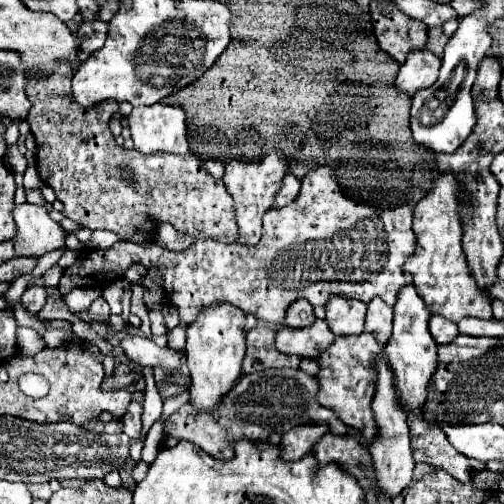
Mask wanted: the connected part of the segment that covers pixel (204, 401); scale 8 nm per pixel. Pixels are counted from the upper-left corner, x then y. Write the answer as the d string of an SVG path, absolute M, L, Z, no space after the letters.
M221 303L211 305L199 313L197 321L187 327L187 367L191 371L189 403L197 411L213 411L213 407L223 401L223 397L235 387L241 377L241 363L245 357L245 333L243 333L245 313L233 305Z

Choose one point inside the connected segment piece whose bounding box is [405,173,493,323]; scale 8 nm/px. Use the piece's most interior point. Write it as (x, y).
(440, 273)

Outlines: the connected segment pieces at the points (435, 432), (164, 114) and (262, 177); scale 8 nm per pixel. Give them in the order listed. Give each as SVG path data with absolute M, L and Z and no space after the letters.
M411 415L407 421L411 429L411 451L415 463L427 463L433 469L443 469L461 483L471 481L475 473L485 469L485 463L463 457L447 441L445 433L439 431L439 427L427 425L425 417Z
M163 103L135 107L129 115L129 129L139 153L185 155L189 151L185 111L181 107Z
M275 153L267 155L263 161L259 163L243 163L243 161L229 161L225 163L225 177L223 183L227 185L229 195L235 201L235 213L237 213L237 225L239 225L239 243L245 245L255 245L261 237L261 217L265 215L265 211L271 207L279 187L281 187L281 179L287 173L287 159L279 157Z

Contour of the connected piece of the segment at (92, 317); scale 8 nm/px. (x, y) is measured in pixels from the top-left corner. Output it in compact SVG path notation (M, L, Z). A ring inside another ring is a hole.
M97 297L87 311L89 311L89 321L91 323L107 323L109 317L111 317L109 305L107 305L107 301L103 297Z

